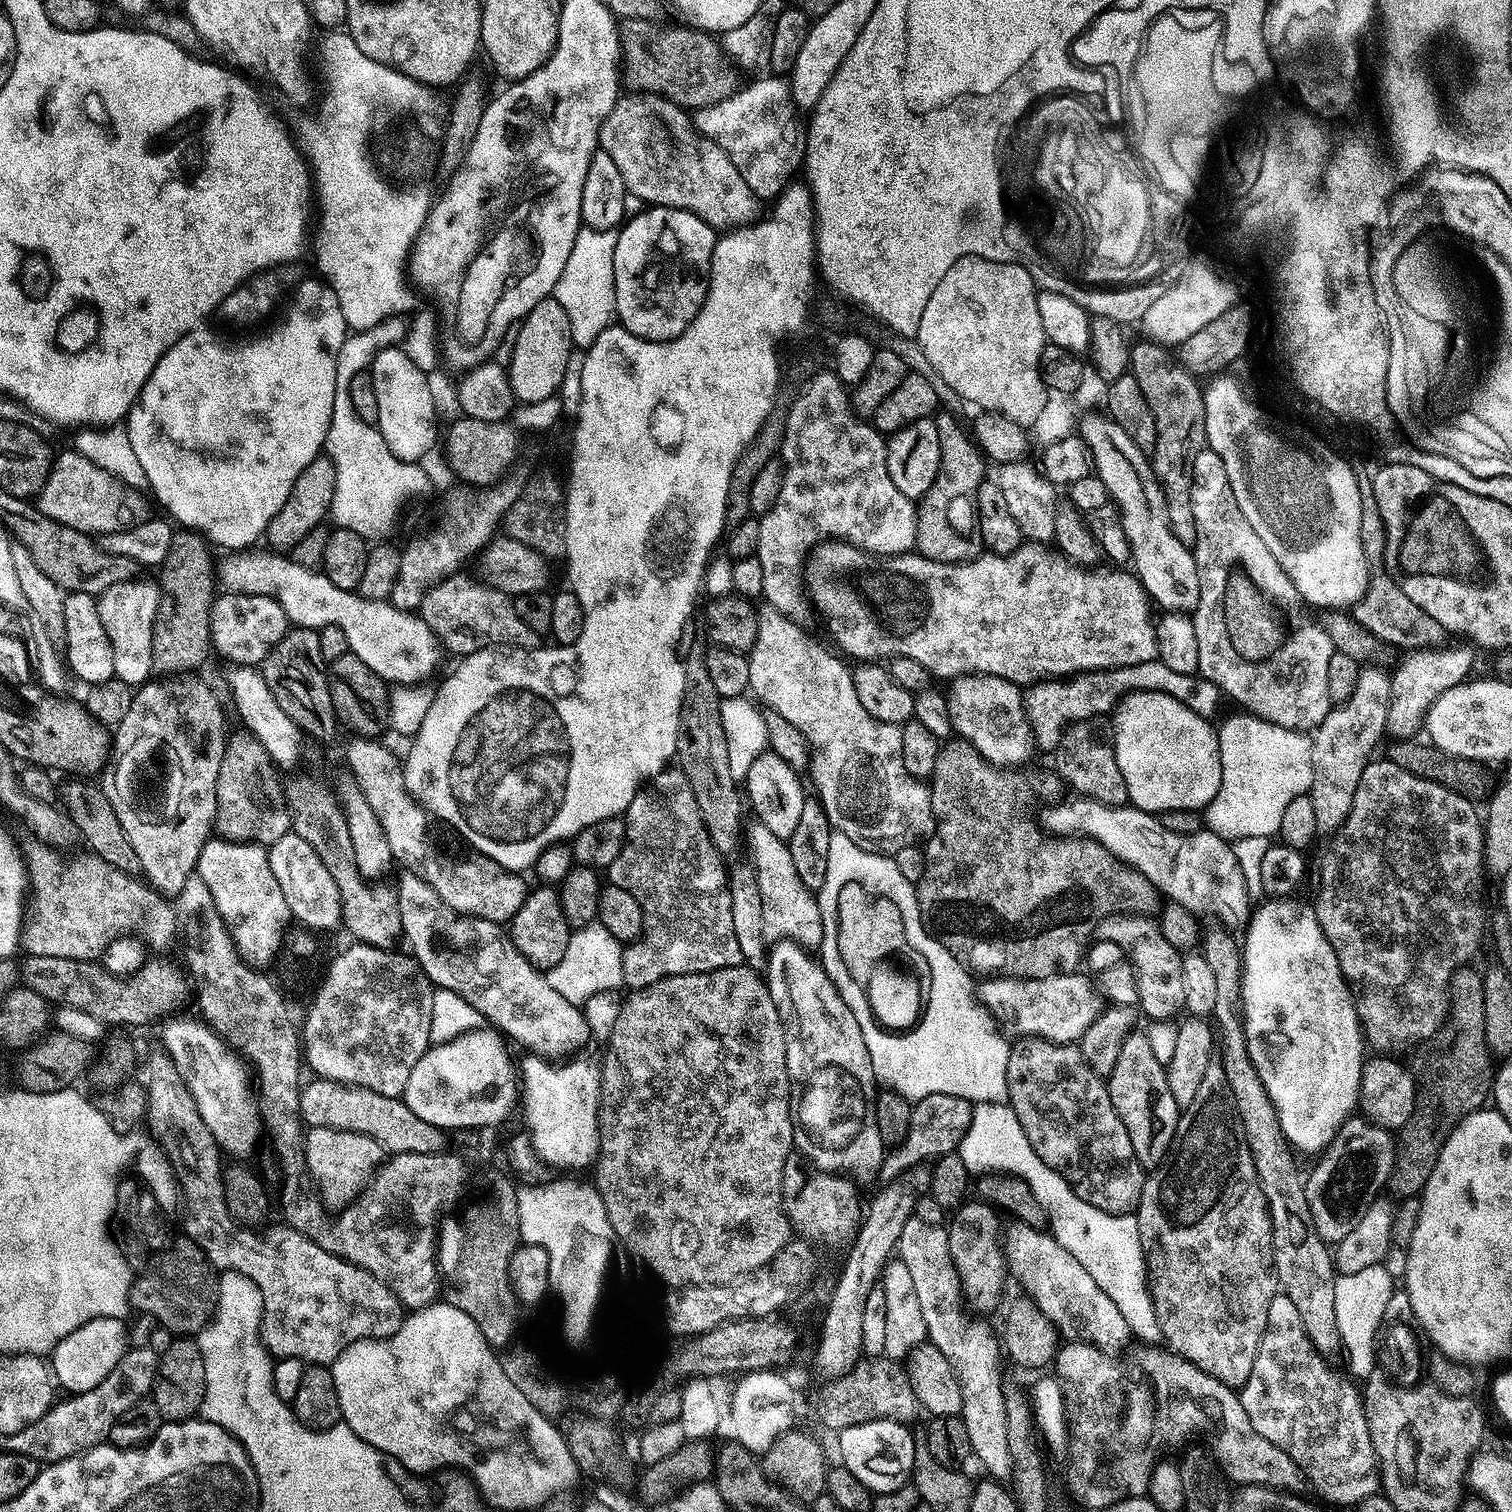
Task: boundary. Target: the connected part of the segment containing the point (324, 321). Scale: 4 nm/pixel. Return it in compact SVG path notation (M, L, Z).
M315 279L304 280L297 286L296 293L284 312L284 320L278 321L265 336L260 336L257 340L244 340L241 344L235 344L232 340L223 340L214 329L208 328L209 326L195 328L178 338L178 342L174 342L174 346L170 346L170 350L166 350L166 354L158 358L158 366L154 366L150 378L146 378L146 382L140 387L138 398L126 417L130 446L142 465L142 471L146 473L150 492L156 495L157 502L169 512L167 515L181 529L200 533L217 549L220 547L228 548L224 550L242 550L252 546L259 536L261 539L267 533L270 518L274 518L274 514L282 510L282 502L290 498L290 490L294 490L298 474L302 474L302 470L306 470L306 466L310 466L310 462L314 462L314 458L321 455L324 439L328 437L330 418L334 410L336 355L349 329L342 318L342 310L338 306L334 290L329 288L323 279Z

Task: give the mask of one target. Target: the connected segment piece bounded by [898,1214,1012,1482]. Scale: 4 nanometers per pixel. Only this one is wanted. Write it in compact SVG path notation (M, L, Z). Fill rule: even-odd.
M913 1214L906 1226L902 1226L898 1258L904 1263L906 1278L914 1286L914 1294L918 1294L918 1306L922 1306L922 1318L928 1331L927 1339L946 1354L950 1366L956 1371L962 1390L962 1419L966 1434L970 1434L972 1456L980 1459L989 1477L1000 1482L1011 1481L1012 1459L1006 1439L1006 1405L1002 1402L1000 1377L1002 1344L997 1333L995 1336L986 1325L964 1321L965 1309L962 1307L958 1272L954 1270L954 1258L950 1258L947 1227L929 1226Z

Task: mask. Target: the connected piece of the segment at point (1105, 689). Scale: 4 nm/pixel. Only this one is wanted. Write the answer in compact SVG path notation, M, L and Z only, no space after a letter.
M1158 658L1150 662L1138 662L1138 666L1111 668L1107 672L1078 674L1063 680L1050 678L1034 684L1026 692L1027 715L1035 743L1041 749L1059 748L1060 741L1070 726L1091 721L1093 719L1091 716L1104 716L1107 712L1109 715L1116 705L1132 692L1170 694L1170 698L1182 702L1182 706L1194 710L1194 714L1205 718L1212 718L1219 710L1222 700L1221 690L1214 682L1199 674L1195 676L1177 674Z

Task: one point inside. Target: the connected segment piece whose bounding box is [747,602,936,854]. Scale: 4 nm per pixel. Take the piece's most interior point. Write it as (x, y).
(862, 784)

